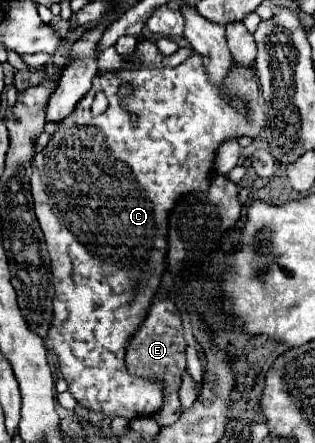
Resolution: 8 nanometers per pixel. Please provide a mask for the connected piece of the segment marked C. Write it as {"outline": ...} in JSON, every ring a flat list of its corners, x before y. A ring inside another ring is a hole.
{"outline":[[194,52,186,62,178,64,176,68,124,68,124,70,112,70,112,72,104,72,104,74,96,74,92,80,92,88,88,90,88,96,84,96,84,100,80,100,80,104,76,104,72,116,66,116,64,120,60,120,60,124,56,124,56,132,52,134,50,142,42,148,40,154,36,154,36,174,40,176,44,186,32,186,32,196,34,196,34,210,36,210,36,218,42,226,44,232,44,242,48,246,48,254,52,260,52,278,54,278,54,324,52,330,48,332,46,338,46,348,52,350,58,360,60,360,60,370,64,374,64,380,68,382,68,390,74,394,74,398,90,408,90,410,102,410,108,416,122,416,126,420,134,420,138,416,150,416,154,414,160,406,162,406,162,388,158,382,148,382,142,378,134,378,128,374,126,366,124,366,124,352,126,352,126,342,130,340,130,336,138,330,138,324,144,320,144,310,150,306,152,296,156,294,158,286,160,286,160,278,164,274,164,258,166,258,166,230,168,230,168,212,170,208,176,204,176,200,186,194,186,192,194,192,194,190,206,190,208,188,208,178,214,172,212,160,216,154,218,144,222,144,224,140,230,138,240,138,240,136,252,136,256,138,262,128,264,128,264,108,260,104,260,86,258,86,258,76,254,72,254,66,232,66,230,72,226,74,226,78,222,80,222,86,216,86,210,82,210,76,204,68,204,58],[122,82,130,82,134,86,134,94,132,98,118,100,118,86],[104,90,106,98,108,98,108,110,102,112,102,116,94,118,90,116,90,106,92,100,96,96,96,92],[230,100,240,100,240,104,244,106,244,110,238,110,236,106,230,104],[130,114,138,116,138,124,136,128,130,124]]}

